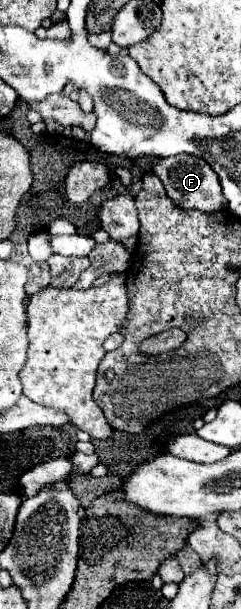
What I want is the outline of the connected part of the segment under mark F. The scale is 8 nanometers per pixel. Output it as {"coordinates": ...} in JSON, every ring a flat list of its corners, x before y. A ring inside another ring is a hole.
{"coordinates":[[173,155,173,157,153,157,151,163,153,173,161,179,161,183,167,187,167,195,183,209,199,209,199,211,219,211,225,205,225,197,221,193,221,183,217,179,217,173,201,161,201,157,193,155]]}

